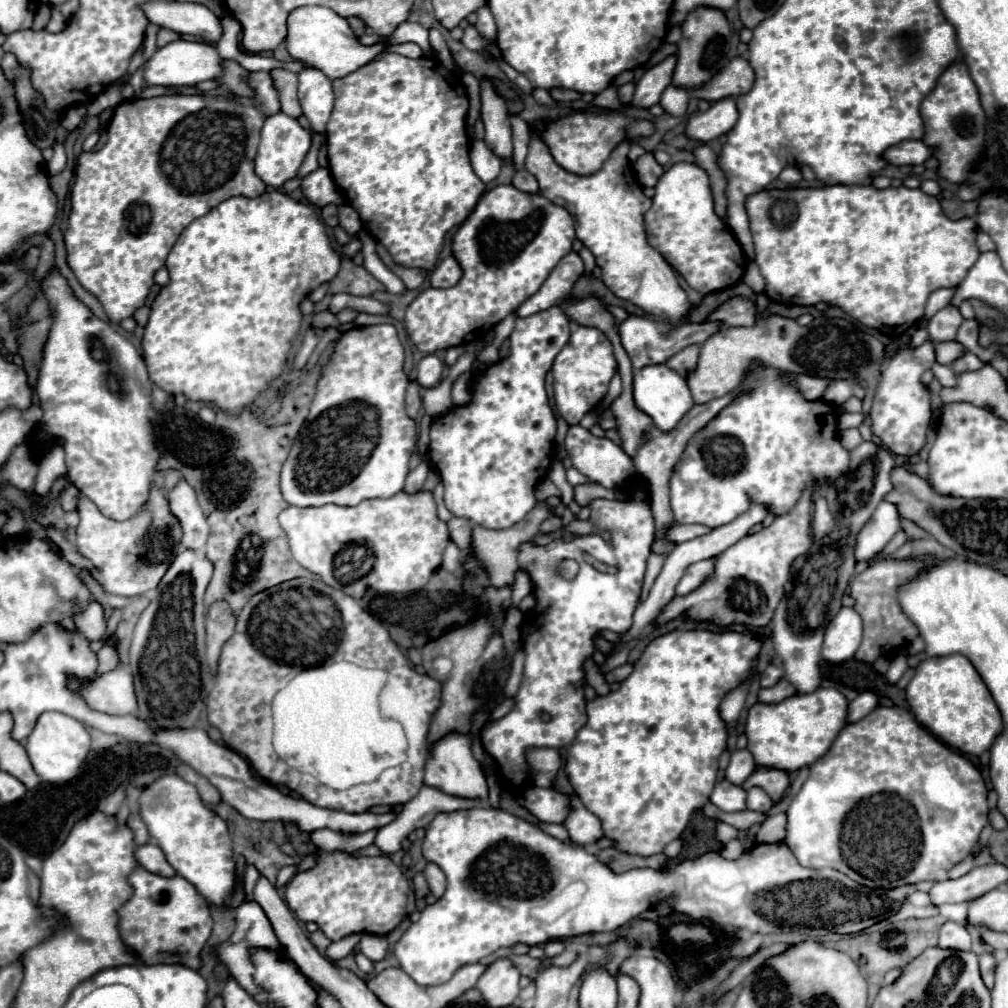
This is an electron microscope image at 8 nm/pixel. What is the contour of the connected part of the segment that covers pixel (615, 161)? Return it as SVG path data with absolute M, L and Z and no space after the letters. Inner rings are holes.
M533 133L525 169L539 181L539 193L543 197L573 215L577 239L595 255L597 267L603 271L603 283L617 297L635 303L649 315L655 315L655 319L679 321L691 305L677 283L675 271L647 239L643 217L651 207L651 199L643 195L633 165L627 159L629 147L629 143L621 143L595 175L579 177L561 169L553 161L547 145Z

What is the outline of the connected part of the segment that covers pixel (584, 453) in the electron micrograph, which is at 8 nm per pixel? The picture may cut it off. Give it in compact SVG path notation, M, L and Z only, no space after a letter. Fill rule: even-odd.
M571 425L565 437L565 449L573 461L573 467L577 467L589 481L595 481L599 485L603 485L605 489L617 489L623 487L625 481L629 481L631 477L635 477L635 465L631 461L629 455L625 455L625 451L615 445L613 441L599 439L593 437L587 429L583 429L581 425Z

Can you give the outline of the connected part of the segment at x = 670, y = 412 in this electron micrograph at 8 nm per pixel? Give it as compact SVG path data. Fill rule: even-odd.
M661 363L661 365L647 365L647 367L643 367L643 369L639 369L635 373L635 379L633 379L633 399L635 399L637 407L643 413L647 413L653 419L653 423L663 433L673 431L677 427L677 423L695 405L689 389L687 389L685 377L681 377L677 371L669 369L665 363Z

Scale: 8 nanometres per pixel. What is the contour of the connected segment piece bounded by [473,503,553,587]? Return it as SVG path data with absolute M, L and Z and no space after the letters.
M537 503L533 507L533 511L529 511L529 515L509 527L509 529L485 529L485 527L475 527L473 529L473 549L477 551L477 557L481 559L481 563L485 563L485 569L489 571L489 583L495 585L495 587L503 587L503 585L513 585L515 583L515 573L521 569L519 567L519 561L517 561L517 553L519 553L519 547L521 543L529 543L533 541L533 537L539 533L539 525L549 519L553 515L553 509L547 505L547 503Z

